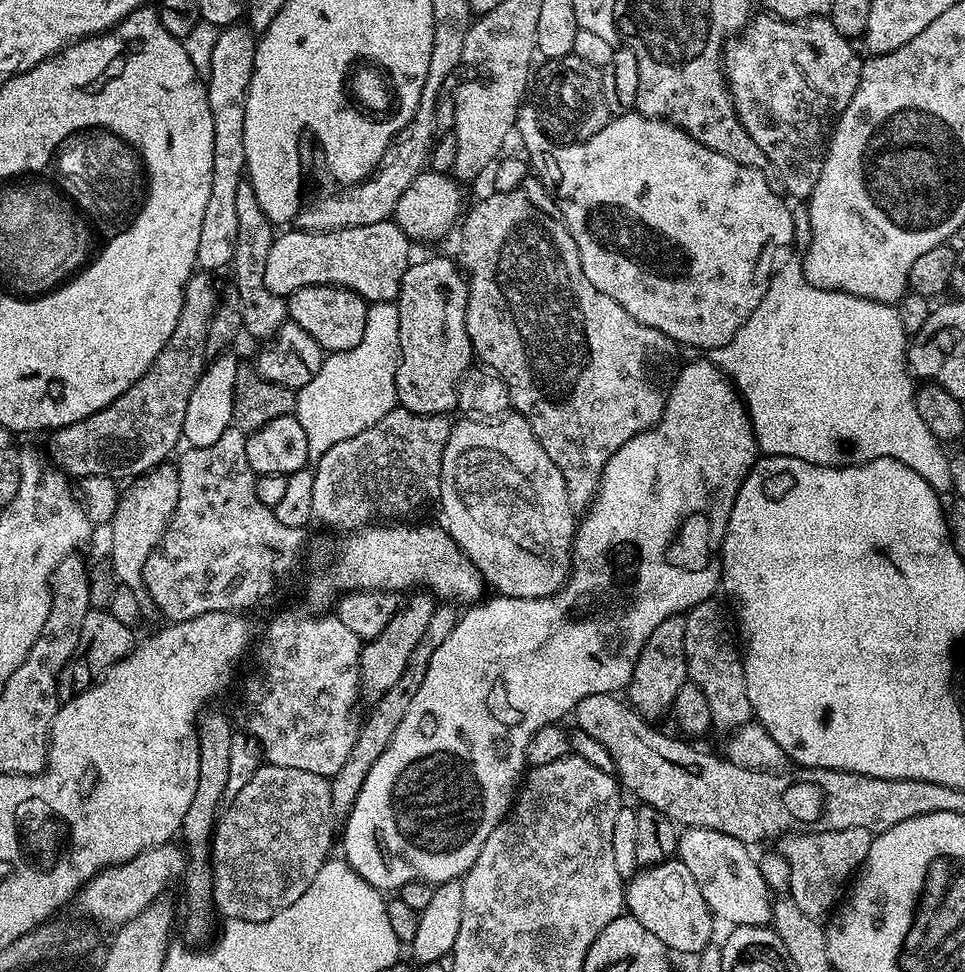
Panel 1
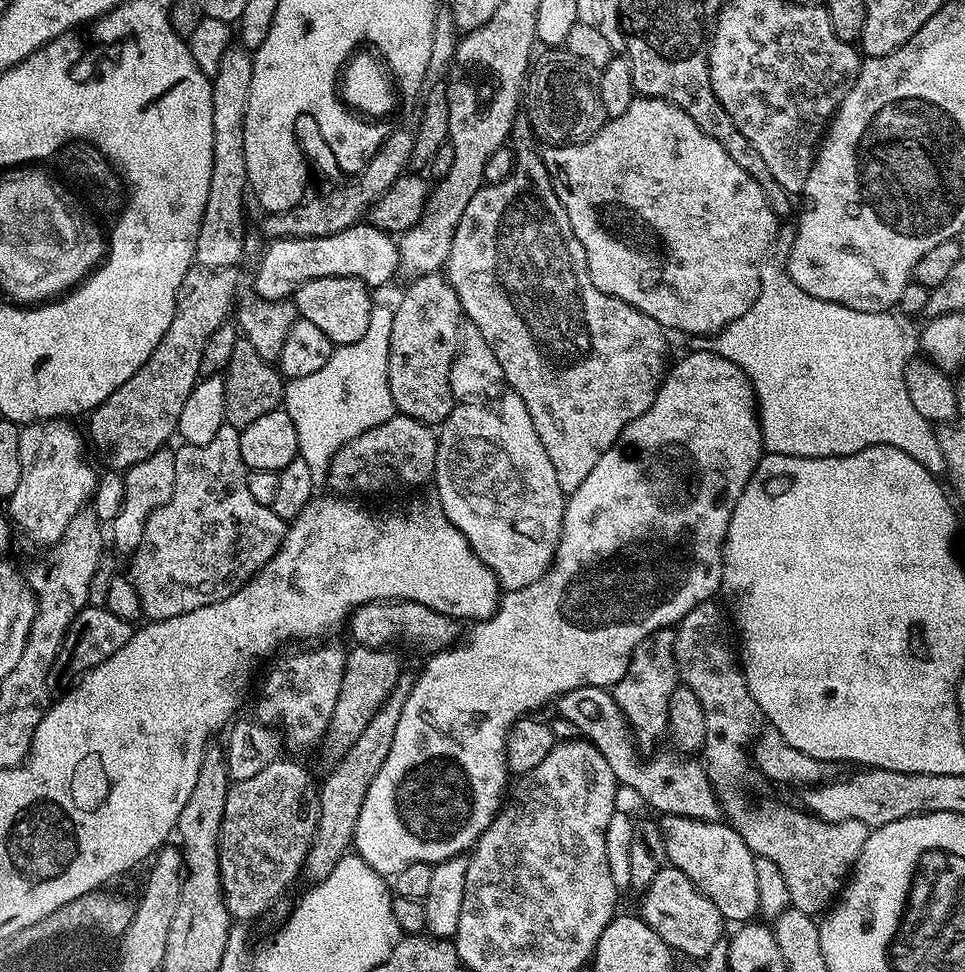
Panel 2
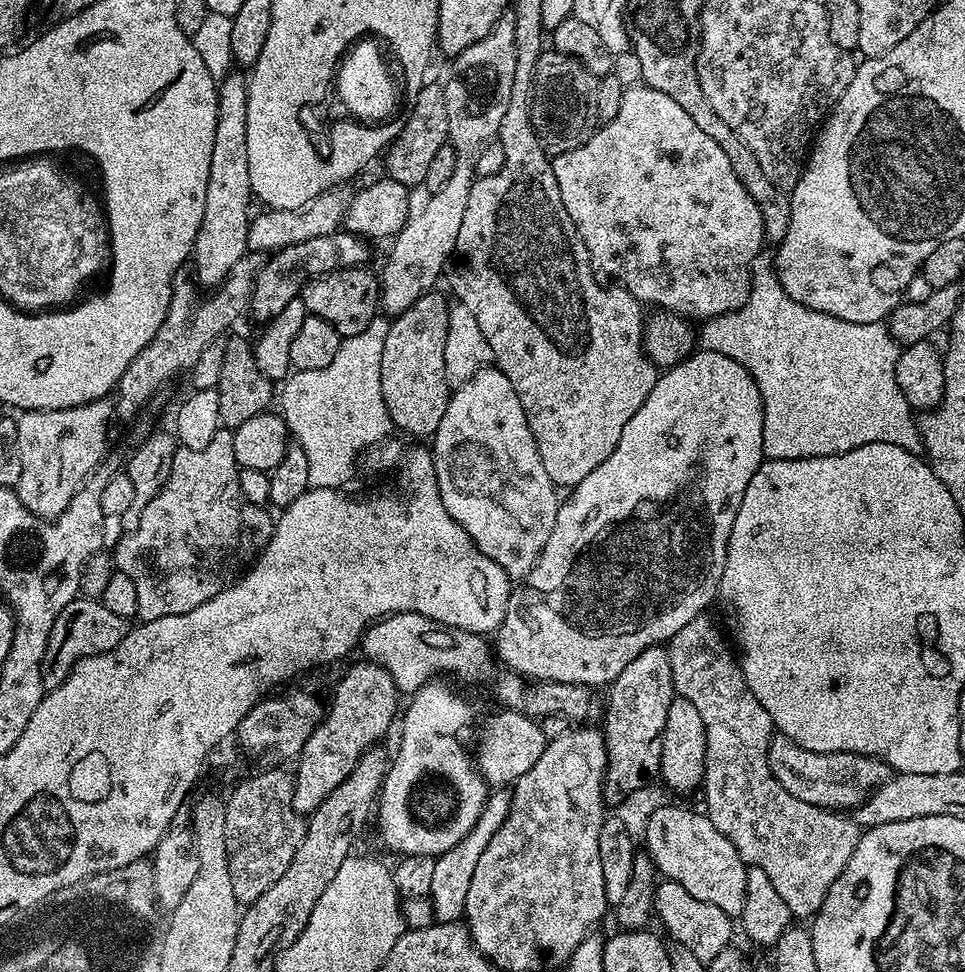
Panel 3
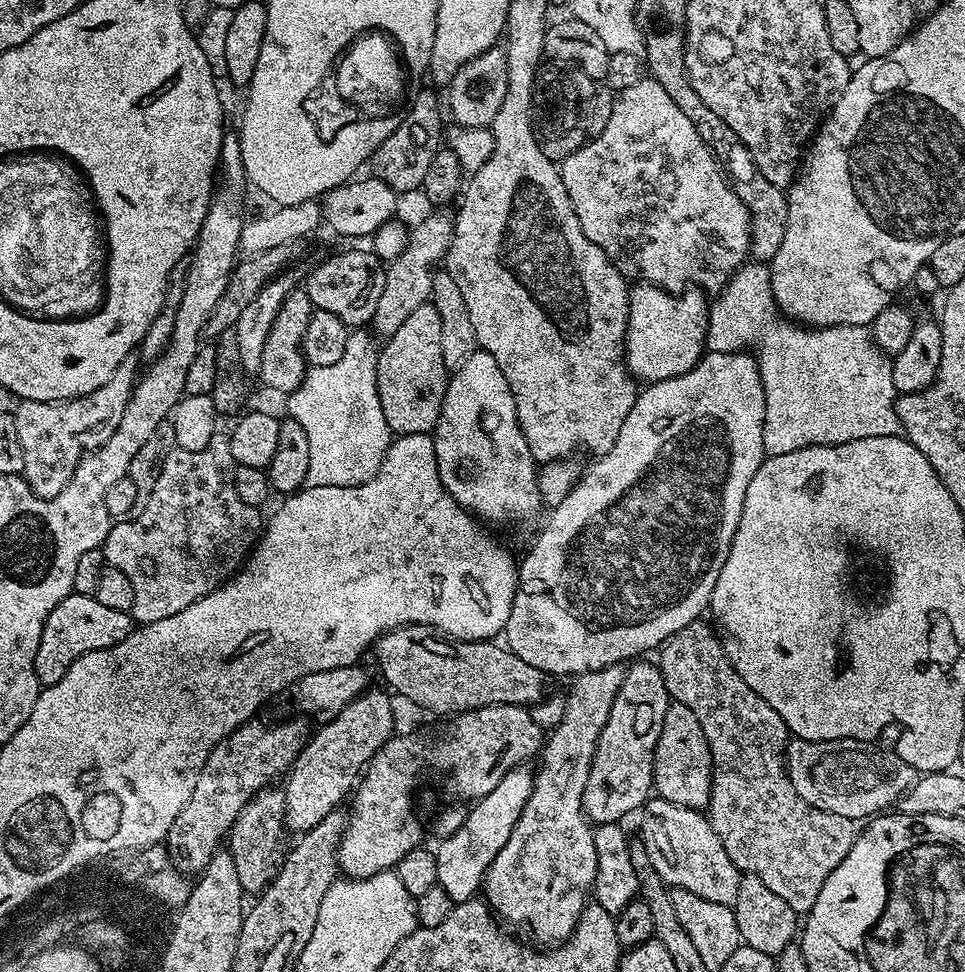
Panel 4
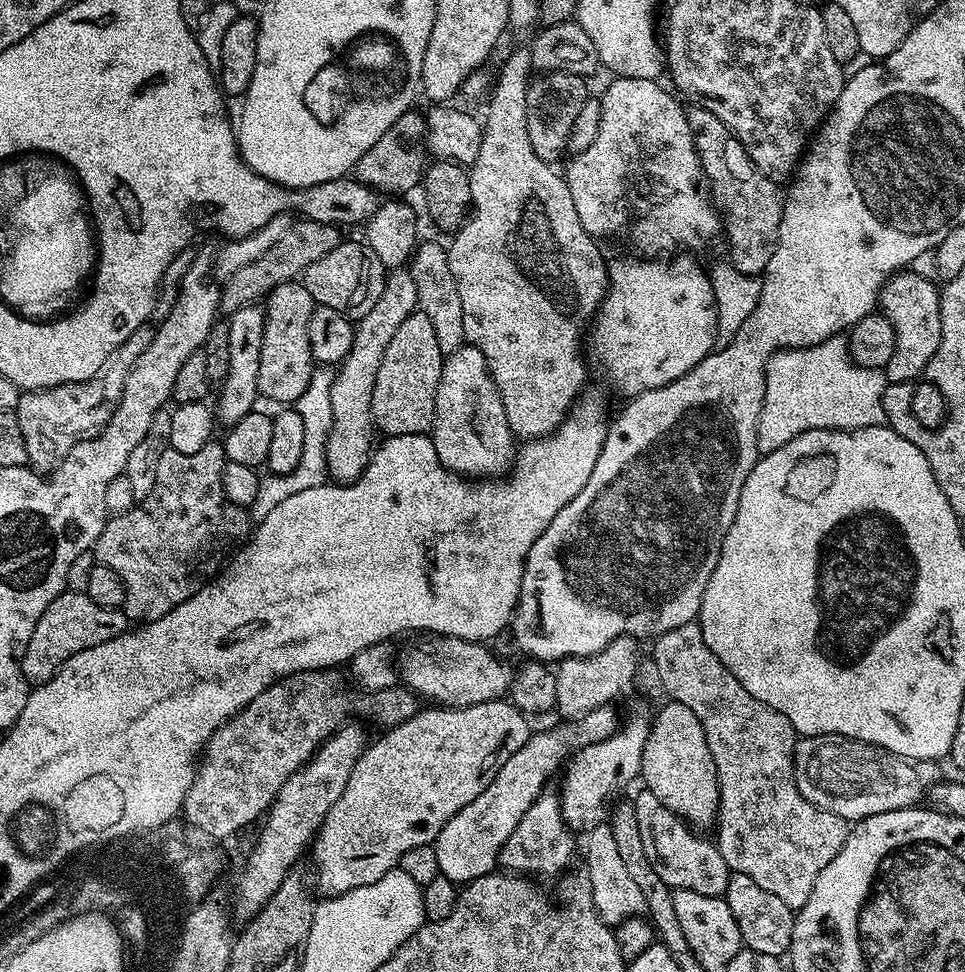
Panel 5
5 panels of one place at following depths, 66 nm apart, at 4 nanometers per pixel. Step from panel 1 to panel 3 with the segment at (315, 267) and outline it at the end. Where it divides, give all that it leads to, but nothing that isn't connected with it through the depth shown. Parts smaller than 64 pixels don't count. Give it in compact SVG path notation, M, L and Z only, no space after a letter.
M347 230L326 234L322 238L310 238L310 242L298 242L298 246L286 246L281 252L273 252L267 257L262 270L252 284L252 307L250 316L261 322L273 320L292 300L299 297L309 280L324 276L336 268L358 268L369 263L368 248L361 237Z

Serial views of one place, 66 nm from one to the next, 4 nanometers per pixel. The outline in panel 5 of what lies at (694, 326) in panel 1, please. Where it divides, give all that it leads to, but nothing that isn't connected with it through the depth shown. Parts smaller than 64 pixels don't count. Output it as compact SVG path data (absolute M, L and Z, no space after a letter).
M616 76L613 81L598 96L602 106L598 138L586 150L571 157L573 160L566 171L578 222L594 238L613 236L616 240L625 240L640 258L664 258L681 250L692 250L688 248L706 247L716 235L721 235L722 216L702 183L700 154L688 125L685 105L671 91L668 93L663 83L625 76Z

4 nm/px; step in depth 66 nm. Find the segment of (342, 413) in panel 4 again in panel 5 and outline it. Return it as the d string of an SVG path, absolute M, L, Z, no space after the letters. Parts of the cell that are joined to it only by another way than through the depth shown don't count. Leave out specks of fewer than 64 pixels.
M320 366L312 373L310 386L295 402L295 409L302 414L302 422L306 426L306 450L302 450L302 462L290 474L285 476L261 475L258 482L258 494L250 506L250 515L253 521L259 522L279 506L285 498L294 494L302 494L302 490L310 490L314 486L325 483L329 479L328 463L324 457L324 447L328 445L328 435L332 432L332 378L334 372L331 367Z

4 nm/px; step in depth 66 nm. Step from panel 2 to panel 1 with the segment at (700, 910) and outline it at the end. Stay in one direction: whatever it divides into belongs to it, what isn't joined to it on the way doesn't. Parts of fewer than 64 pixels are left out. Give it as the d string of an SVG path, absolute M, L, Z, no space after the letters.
M673 858L652 868L640 868L624 889L624 903L627 915L634 917L658 942L662 942L673 953L692 952L698 954L708 944L713 943L712 924L714 917L708 909L706 898L702 898L702 890L698 890L698 882L694 882L694 874L686 870L686 866Z

